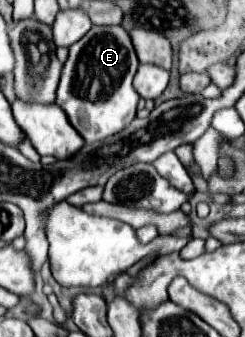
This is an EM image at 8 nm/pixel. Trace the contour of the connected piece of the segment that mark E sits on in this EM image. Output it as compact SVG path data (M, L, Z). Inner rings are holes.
M120 25L92 27L70 47L70 55L62 67L56 105L68 115L72 127L86 143L102 141L120 133L136 117L140 97L132 87L132 77L138 65L130 35Z

